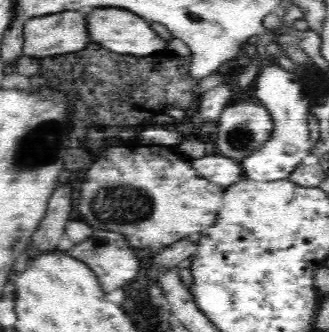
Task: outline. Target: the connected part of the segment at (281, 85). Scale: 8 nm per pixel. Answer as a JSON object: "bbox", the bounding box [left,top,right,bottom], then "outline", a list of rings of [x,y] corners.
{"bbox":[240,58,313,181],"outline":[[[271,58],[265,61],[264,67],[257,74],[255,99],[260,101],[270,112],[274,129],[270,139],[260,149],[240,162],[245,179],[260,181],[286,179],[302,164],[302,159],[313,148],[307,120],[309,108],[312,107],[312,104],[305,97],[301,83],[296,81],[293,75],[294,73],[286,70]]]}

